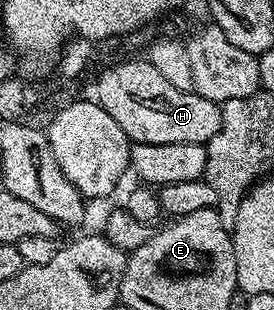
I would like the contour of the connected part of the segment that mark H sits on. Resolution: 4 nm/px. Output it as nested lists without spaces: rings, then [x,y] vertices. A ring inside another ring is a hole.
[[[147,58],[141,60],[121,60],[110,68],[105,68],[97,76],[97,93],[95,93],[97,105],[115,122],[119,122],[119,130],[127,134],[133,144],[162,144],[163,142],[195,142],[196,144],[208,144],[211,138],[221,128],[221,105],[213,100],[203,98],[197,92],[187,90],[175,90],[155,66]]]

